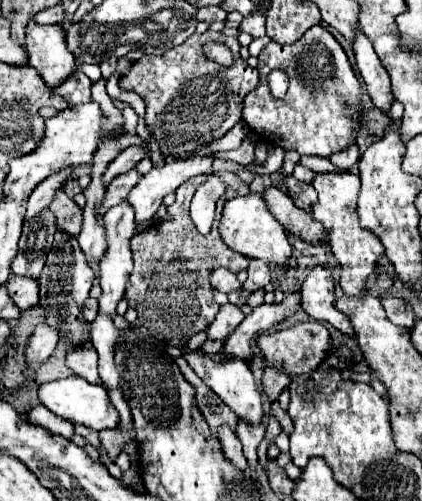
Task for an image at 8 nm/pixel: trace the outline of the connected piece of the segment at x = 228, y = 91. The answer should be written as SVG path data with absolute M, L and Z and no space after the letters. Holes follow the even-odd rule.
M220 32L192 34L180 46L174 46L160 56L144 54L132 64L132 70L120 78L124 90L132 88L146 102L146 124L158 140L164 156L198 150L202 144L224 136L236 120L240 120L240 100L256 88L258 76L256 68L248 66L238 52L240 44L236 38L222 36ZM210 40L220 40L230 46L234 56L232 66L220 66L206 58L202 48Z

